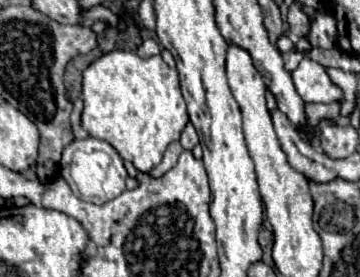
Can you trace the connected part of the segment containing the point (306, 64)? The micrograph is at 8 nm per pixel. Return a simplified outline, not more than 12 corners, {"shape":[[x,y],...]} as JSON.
{"shape":[[305,57],[291,75],[305,103],[339,103],[341,87]]}

